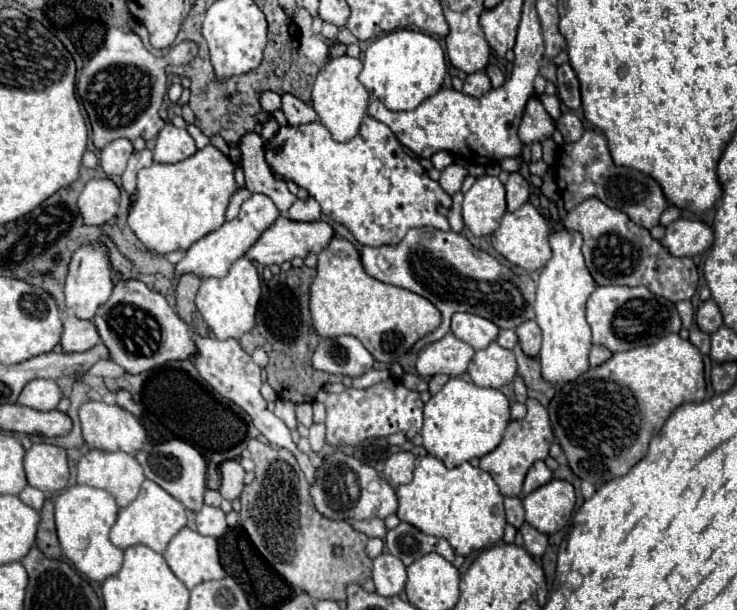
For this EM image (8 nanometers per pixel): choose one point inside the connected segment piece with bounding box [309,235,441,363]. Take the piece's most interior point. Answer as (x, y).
(344, 300)

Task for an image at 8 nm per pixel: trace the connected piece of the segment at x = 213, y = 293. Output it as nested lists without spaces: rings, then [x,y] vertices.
[[[241,257],[231,265],[227,277],[201,281],[201,287],[197,293],[197,311],[203,315],[213,337],[217,337],[221,341],[239,339],[241,335],[251,331],[255,325],[259,297],[261,297],[261,283],[259,283],[257,269],[249,259]]]

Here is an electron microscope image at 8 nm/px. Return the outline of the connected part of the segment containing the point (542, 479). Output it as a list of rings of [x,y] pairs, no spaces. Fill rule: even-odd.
[[[535,461],[525,477],[525,483],[523,483],[523,493],[529,495],[531,491],[535,491],[537,487],[549,483],[553,479],[553,473],[547,469],[547,465],[543,461]]]

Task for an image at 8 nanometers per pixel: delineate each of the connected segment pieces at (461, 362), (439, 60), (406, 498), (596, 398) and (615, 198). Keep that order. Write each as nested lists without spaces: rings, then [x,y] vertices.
[[[447,333],[443,339],[423,347],[416,360],[416,371],[426,379],[445,373],[449,377],[459,377],[467,371],[469,361],[475,351],[465,341],[457,339],[453,333]]]
[[[397,29],[375,39],[367,47],[363,55],[363,71],[359,73],[359,81],[387,109],[411,111],[423,99],[431,97],[441,89],[445,73],[447,73],[445,53],[435,37],[413,29]]]
[[[427,455],[417,463],[413,481],[397,487],[397,499],[397,517],[401,521],[411,523],[427,535],[447,539],[457,555],[471,555],[473,551],[485,549],[503,539],[503,529],[507,525],[503,495],[493,477],[471,463],[447,469],[437,457]]]
[[[669,333],[655,345],[615,353],[603,365],[561,385],[549,403],[549,419],[571,471],[601,487],[645,457],[651,437],[679,405],[703,399],[705,375],[699,349]]]
[[[585,131],[577,143],[561,147],[561,153],[555,165],[555,179],[557,179],[557,187],[559,187],[565,211],[573,211],[581,201],[589,197],[597,197],[607,207],[623,211],[639,227],[651,229],[659,225],[659,217],[669,205],[655,179],[651,179],[641,171],[619,167],[613,163],[607,149],[607,141],[597,131]]]

